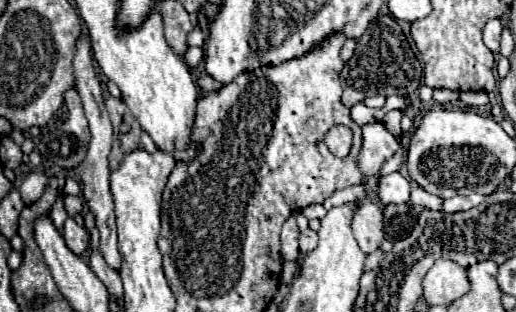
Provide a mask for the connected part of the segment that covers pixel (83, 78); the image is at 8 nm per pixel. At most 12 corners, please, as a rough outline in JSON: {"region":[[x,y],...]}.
{"region":[[77,42],[77,92],[91,128],[85,164],[75,168],[95,212],[109,268],[119,270],[109,186],[113,126],[91,64]]}

